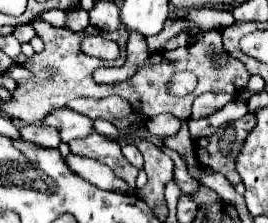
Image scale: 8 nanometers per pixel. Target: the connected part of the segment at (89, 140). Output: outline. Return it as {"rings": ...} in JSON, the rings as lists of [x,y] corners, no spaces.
{"rings":[[[91,132],[87,138],[69,142],[69,148],[77,156],[87,156],[87,158],[105,162],[119,178],[123,178],[131,188],[135,188],[135,178],[139,170],[125,160],[125,156],[121,154],[121,146],[115,140],[109,140],[97,132]]]}

